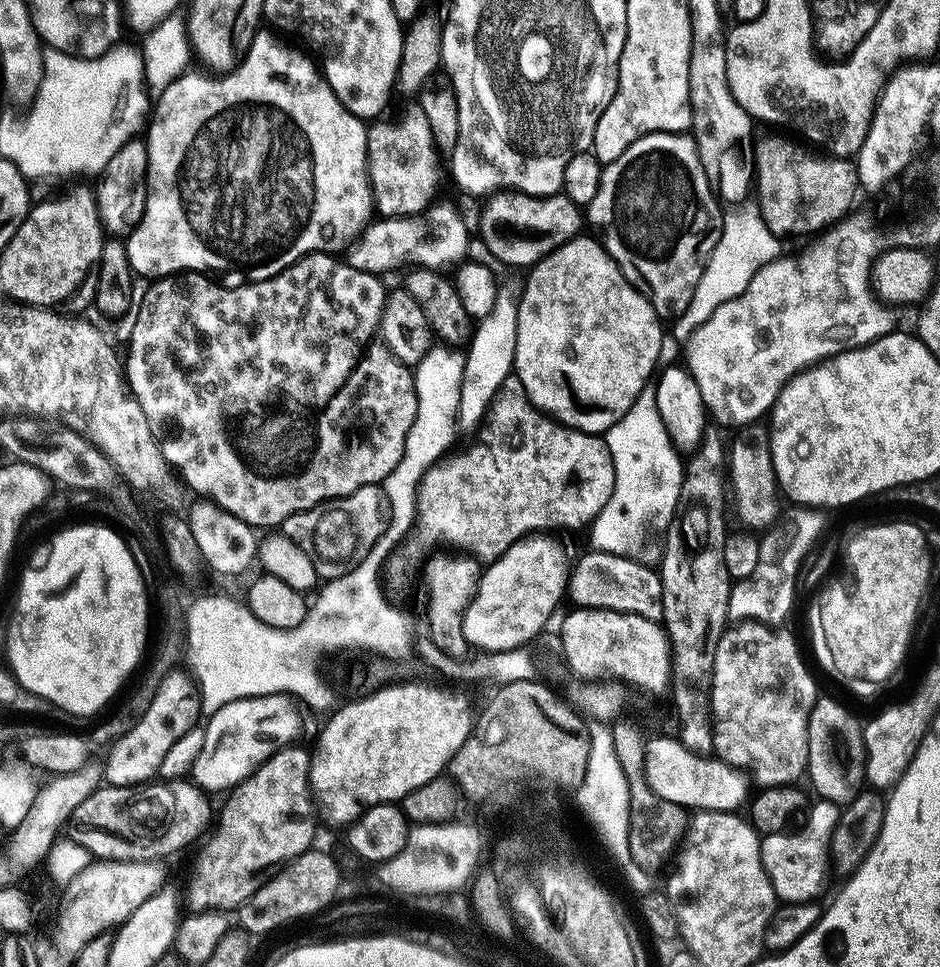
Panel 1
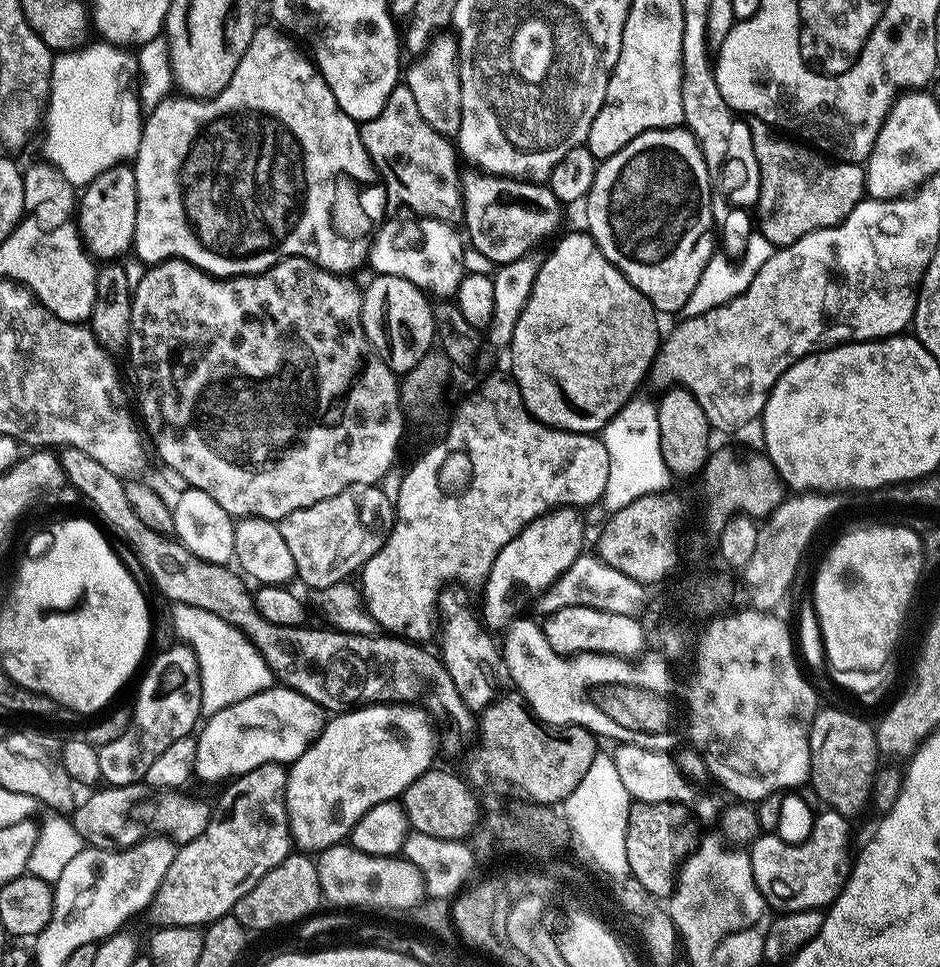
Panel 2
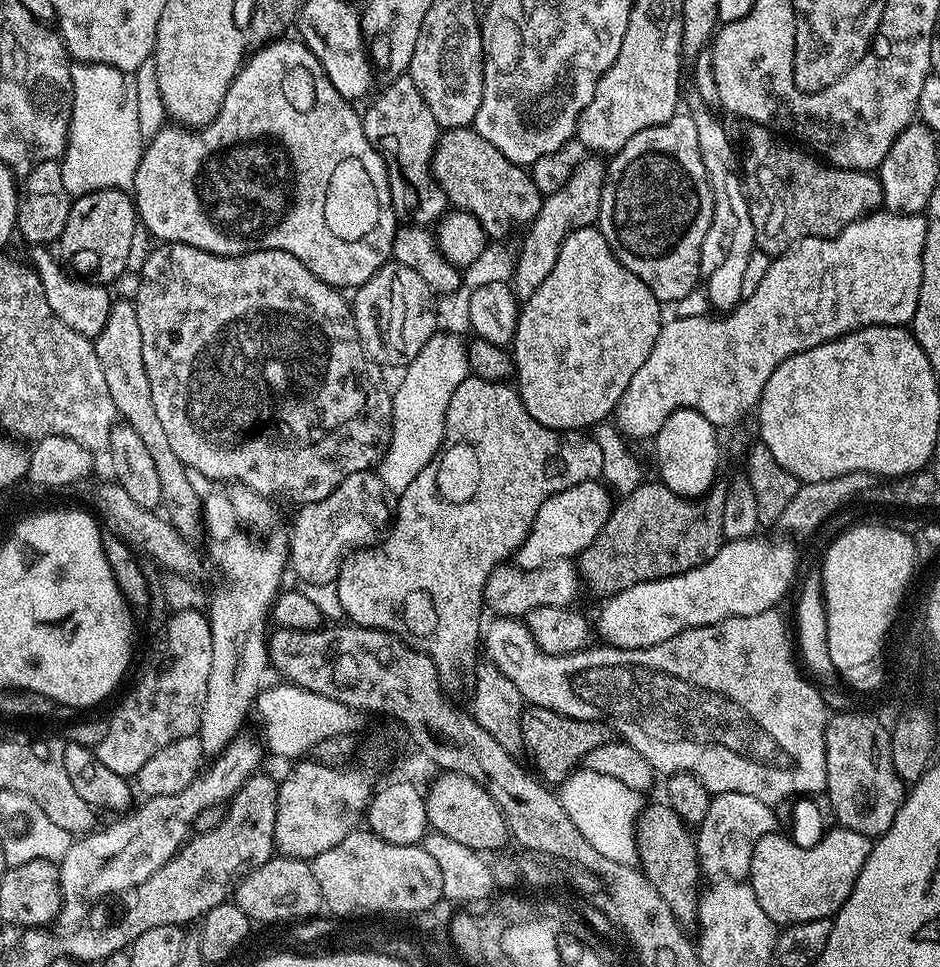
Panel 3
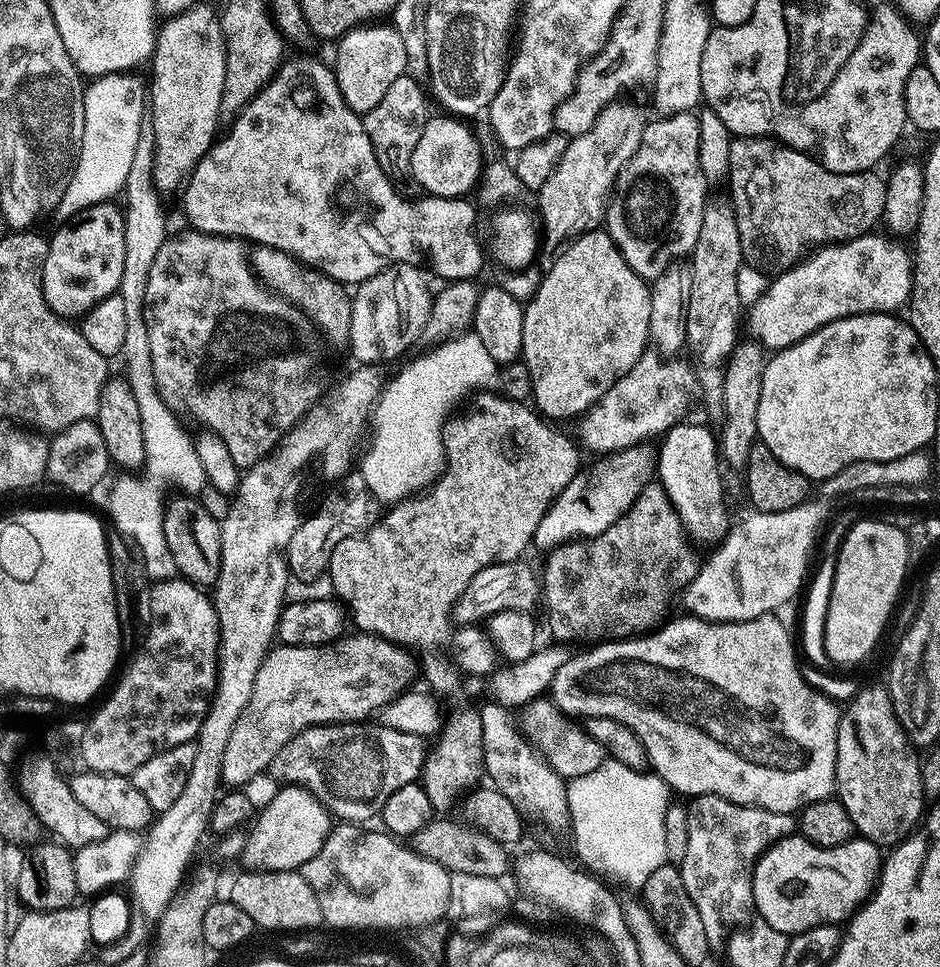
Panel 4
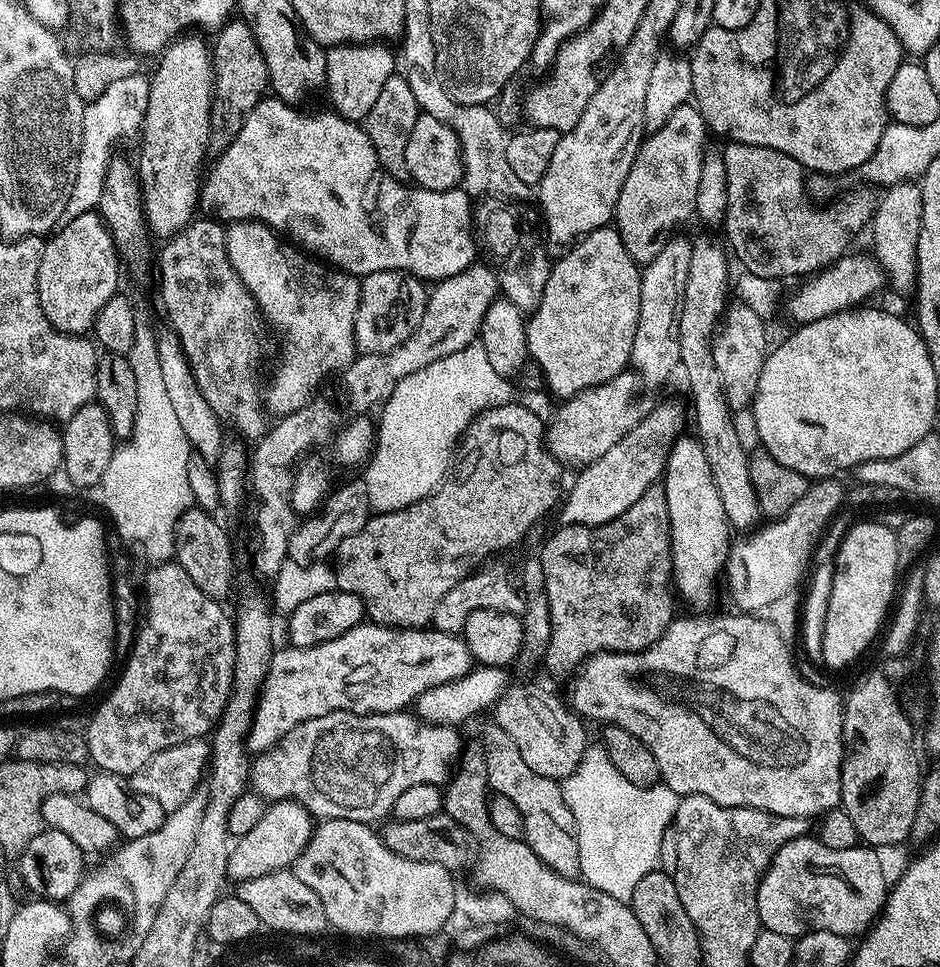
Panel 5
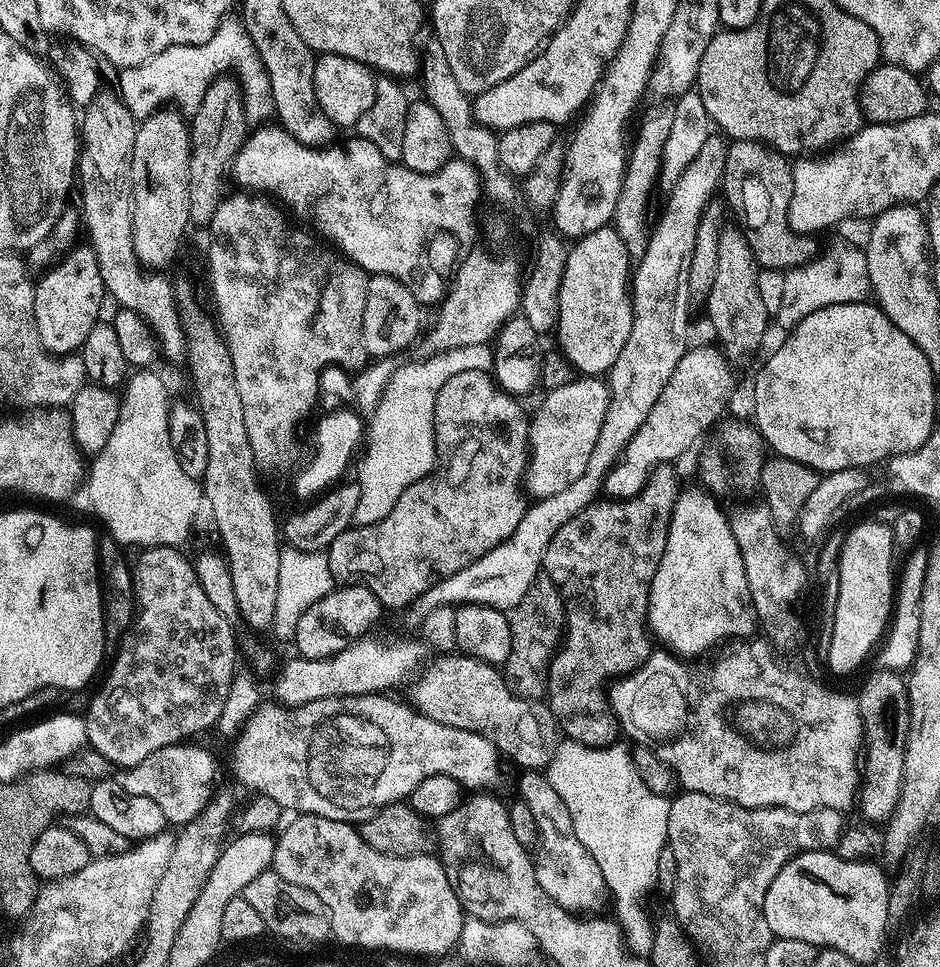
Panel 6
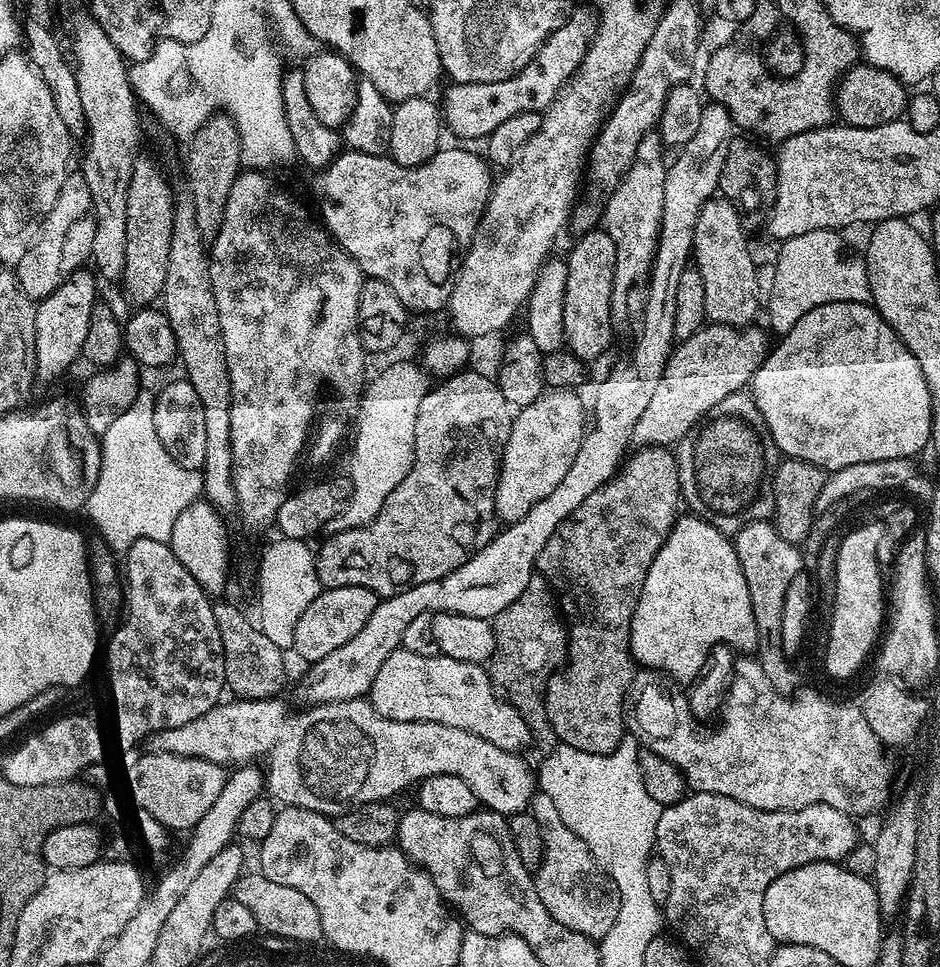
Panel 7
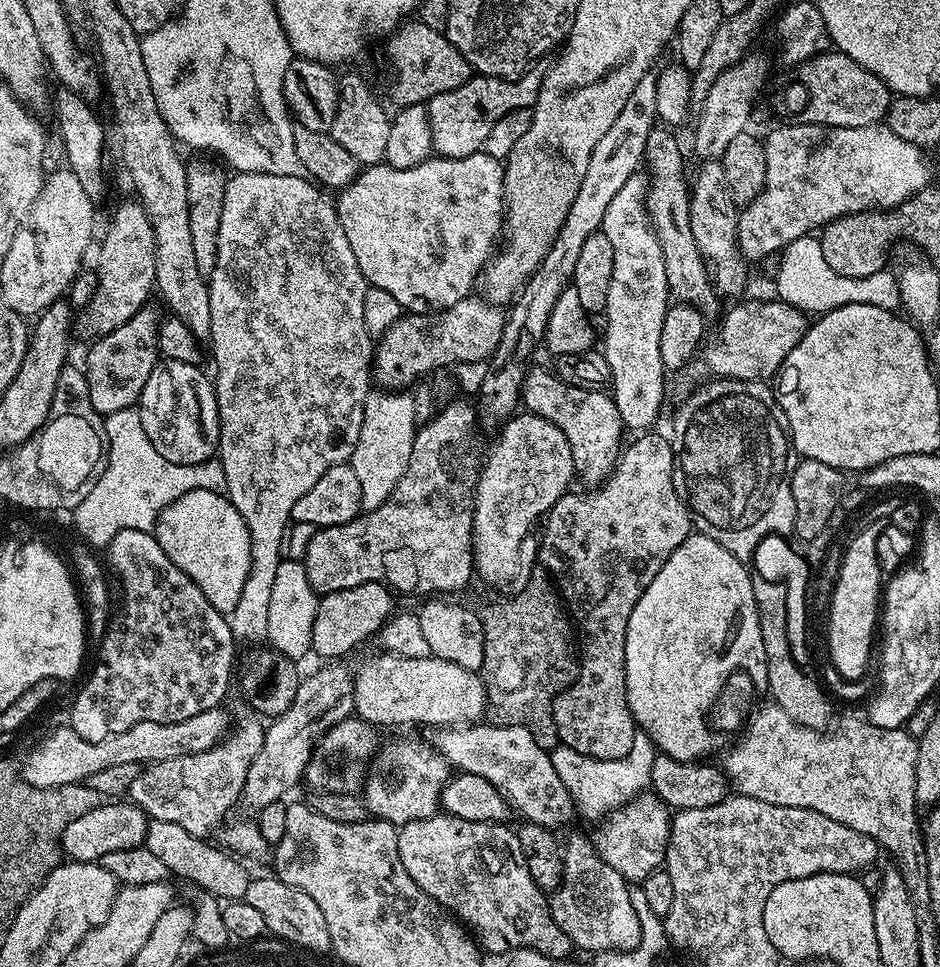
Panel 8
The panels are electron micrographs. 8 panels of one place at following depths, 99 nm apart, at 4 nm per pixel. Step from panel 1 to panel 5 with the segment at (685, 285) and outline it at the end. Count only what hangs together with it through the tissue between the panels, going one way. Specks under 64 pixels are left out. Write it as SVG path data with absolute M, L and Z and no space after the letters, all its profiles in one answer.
M689 102L674 110L660 129L645 135L636 160L630 166L630 174L626 174L626 182L622 182L614 217L614 226L637 265L648 264L673 239L675 232L672 231L693 219L706 151L704 135L709 132L700 109Z

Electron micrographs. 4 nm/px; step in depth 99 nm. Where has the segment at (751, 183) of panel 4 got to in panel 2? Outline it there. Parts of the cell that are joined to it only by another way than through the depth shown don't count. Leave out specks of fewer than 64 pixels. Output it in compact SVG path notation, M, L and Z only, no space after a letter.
M757 116L747 117L747 122L760 171L758 232L774 248L792 245L798 238L819 228L836 227L860 200L865 199L865 169L861 165L833 162L803 143L791 144L783 140L788 138Z

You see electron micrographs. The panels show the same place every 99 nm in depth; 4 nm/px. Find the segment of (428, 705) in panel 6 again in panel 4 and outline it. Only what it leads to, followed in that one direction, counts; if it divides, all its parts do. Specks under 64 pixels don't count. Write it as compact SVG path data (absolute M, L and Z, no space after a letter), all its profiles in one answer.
M541 698L523 705L518 720L533 748L547 760L548 765L558 775L564 777L565 781L582 778L582 774L594 774L594 770L603 768L609 759L608 751L602 746L602 742L594 742L594 738L590 738L583 727L570 724L572 722L551 699Z

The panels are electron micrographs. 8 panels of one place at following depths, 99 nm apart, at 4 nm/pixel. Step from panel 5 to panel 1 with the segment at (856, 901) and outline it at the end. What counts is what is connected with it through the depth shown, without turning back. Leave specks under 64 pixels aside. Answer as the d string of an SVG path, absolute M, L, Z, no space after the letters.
M817 799L812 809L809 807L808 821L797 832L785 830L778 834L763 837L760 842L762 866L770 878L770 886L774 890L777 901L784 904L807 904L819 901L824 892L824 883L830 876L830 857L828 847L834 834L834 826L838 822L842 808L829 800Z

